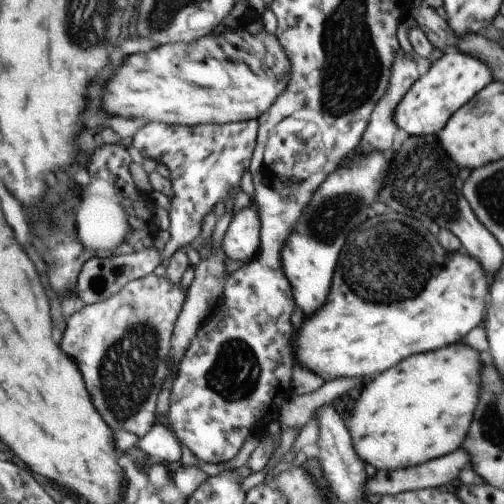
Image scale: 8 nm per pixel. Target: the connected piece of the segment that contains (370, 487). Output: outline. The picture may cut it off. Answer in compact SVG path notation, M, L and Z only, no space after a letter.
M455 450L451 454L424 462L423 466L411 466L401 470L376 470L375 476L367 477L365 492L376 499L380 495L394 495L455 483L459 470L467 464L469 454L463 450Z

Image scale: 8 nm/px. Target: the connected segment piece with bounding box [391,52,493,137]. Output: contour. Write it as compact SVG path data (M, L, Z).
M447 52L436 55L395 104L391 118L395 126L409 136L435 135L445 126L453 112L467 104L479 90L483 90L493 80L490 67L482 60L468 54Z

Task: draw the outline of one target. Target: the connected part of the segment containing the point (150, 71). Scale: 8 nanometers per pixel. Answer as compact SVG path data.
M241 28L241 30L227 30L223 34L213 34L204 36L199 42L191 42L191 44L167 44L161 46L149 54L129 55L129 60L125 62L123 68L119 68L119 74L115 76L115 82L111 82L111 86L107 88L105 94L105 114L109 116L117 116L133 121L143 121L145 124L150 122L163 122L163 124L177 125L200 125L200 124L231 124L231 122L243 122L245 120L258 119L265 114L267 110L275 104L275 101L285 92L289 81L291 80L292 68L291 59L287 56L286 50L281 46L279 38L275 34L269 34L264 29L259 34L251 34L249 30Z

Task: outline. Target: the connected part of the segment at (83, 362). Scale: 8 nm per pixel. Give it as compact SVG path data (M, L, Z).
M150 274L131 282L113 298L94 305L83 305L77 314L69 318L69 326L65 330L61 346L63 350L67 350L67 354L75 354L75 362L79 362L79 368L87 378L87 386L91 386L95 406L103 410L103 418L111 422L111 428L115 432L129 430L143 437L154 428L159 393L162 392L169 374L169 354L174 330L186 306L187 296L188 290L181 284L173 284L166 275Z

